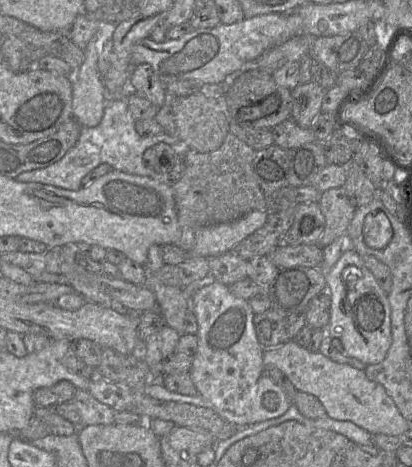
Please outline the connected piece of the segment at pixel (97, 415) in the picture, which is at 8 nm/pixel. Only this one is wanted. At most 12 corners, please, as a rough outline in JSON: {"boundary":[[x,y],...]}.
{"boundary":[[77,389],[82,426],[115,424],[115,410]]}

